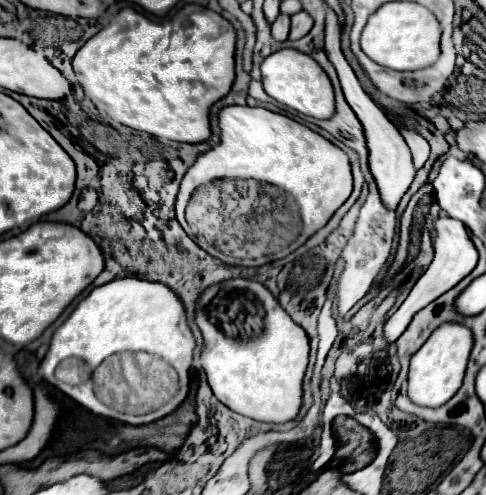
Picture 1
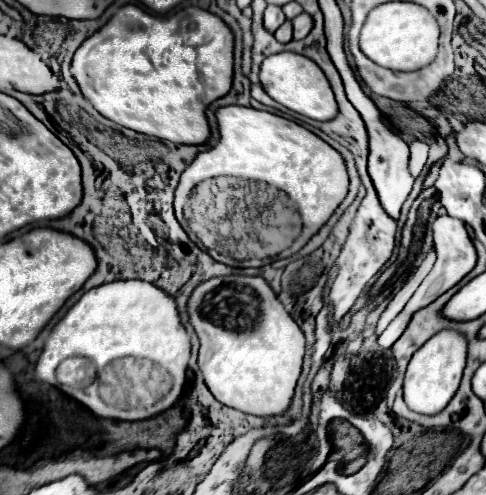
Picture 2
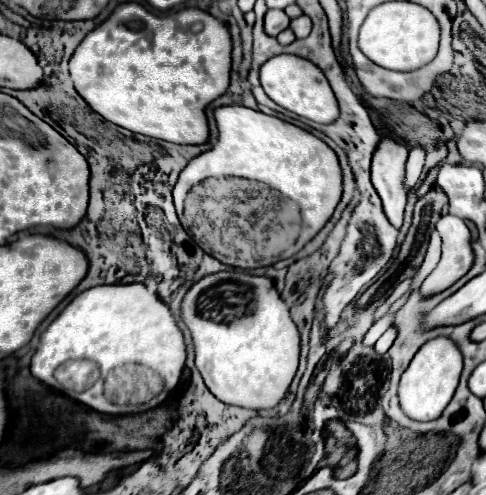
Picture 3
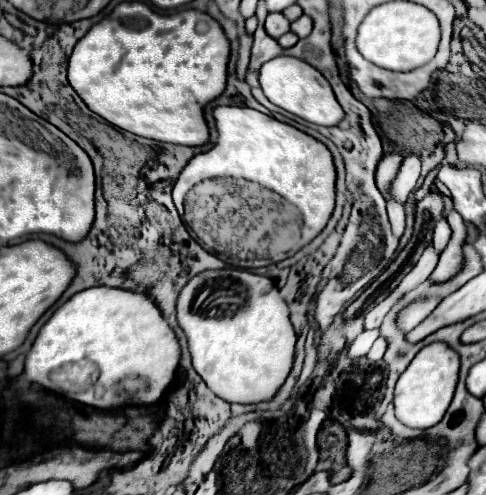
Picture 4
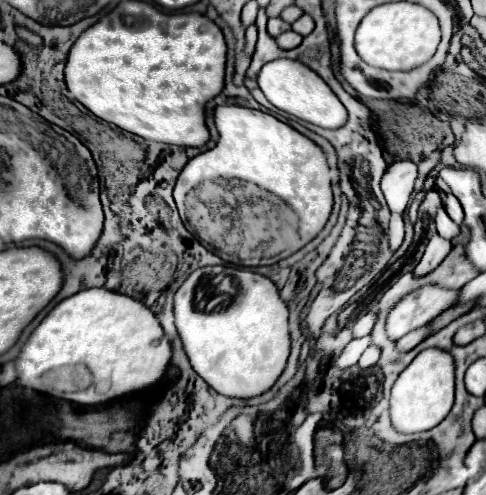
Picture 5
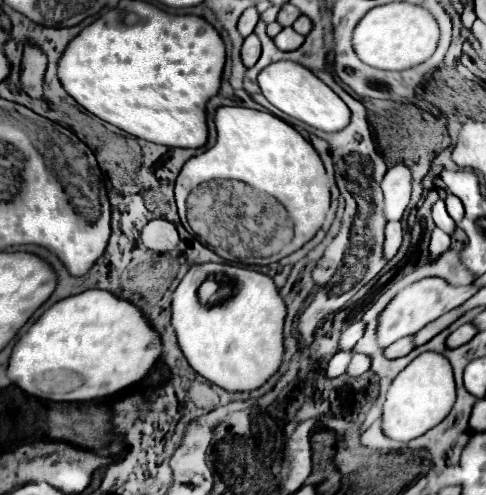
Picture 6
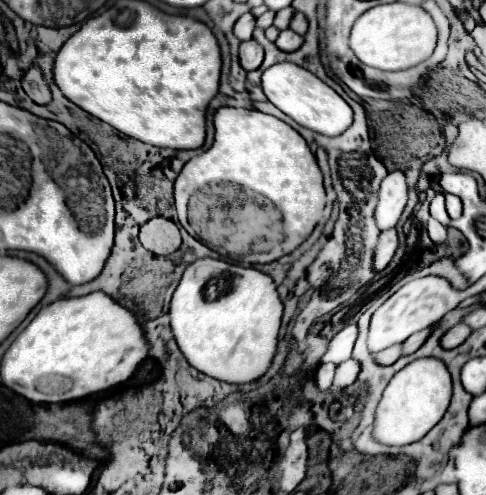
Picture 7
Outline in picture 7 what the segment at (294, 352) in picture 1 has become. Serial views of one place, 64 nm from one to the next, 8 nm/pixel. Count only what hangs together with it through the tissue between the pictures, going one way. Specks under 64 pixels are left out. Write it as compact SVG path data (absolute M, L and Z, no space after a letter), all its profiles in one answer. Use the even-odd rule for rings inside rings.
M200 258L188 264L184 270L180 284L172 296L170 304L170 326L174 332L174 338L186 356L186 360L200 372L224 380L224 382L234 382L234 384L244 384L252 382L258 376L266 372L266 368L272 362L272 356L276 352L276 338L280 330L280 320L282 320L282 302L276 292L274 280L252 268L252 266L240 266L240 264L230 264L226 260L214 260L214 258ZM210 280L222 280L224 290L216 300L206 300L204 290Z

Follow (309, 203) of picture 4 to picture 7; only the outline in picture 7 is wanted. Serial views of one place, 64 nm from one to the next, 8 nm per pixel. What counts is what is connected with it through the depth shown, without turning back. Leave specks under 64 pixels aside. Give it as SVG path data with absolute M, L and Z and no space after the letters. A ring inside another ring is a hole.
M220 108L214 114L214 142L212 146L188 160L174 184L174 200L176 214L180 224L188 230L190 236L196 236L192 226L188 224L186 210L190 196L212 182L232 182L242 188L250 188L262 196L266 196L280 212L284 220L284 240L276 246L274 254L250 254L244 256L244 262L266 264L274 262L280 256L298 248L318 224L318 218L326 206L326 192L322 186L322 172L316 164L314 154L310 152L306 140L286 122L244 108Z

